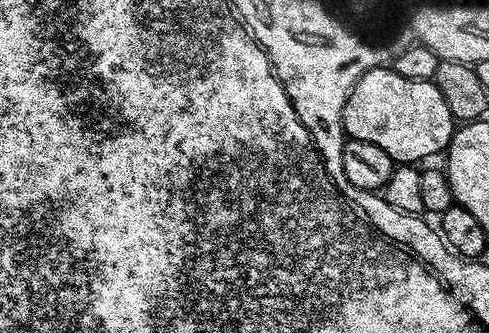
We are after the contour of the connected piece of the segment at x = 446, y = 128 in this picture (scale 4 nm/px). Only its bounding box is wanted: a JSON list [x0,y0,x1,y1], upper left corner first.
[343,66,455,165]

